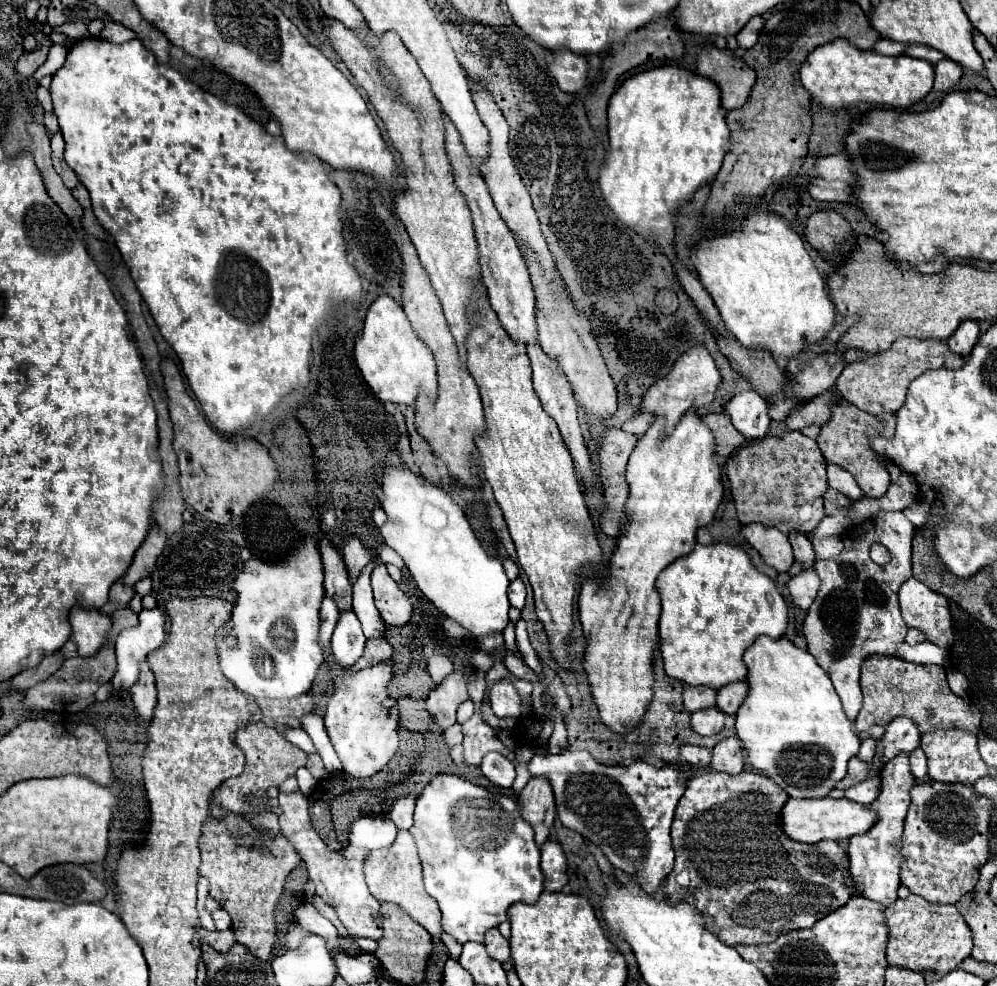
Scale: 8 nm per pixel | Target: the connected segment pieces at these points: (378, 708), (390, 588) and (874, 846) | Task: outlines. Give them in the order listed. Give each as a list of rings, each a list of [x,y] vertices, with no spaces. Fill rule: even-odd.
[[[329,658],[333,676],[339,676],[337,688],[327,704],[325,728],[338,758],[341,758],[342,771],[354,778],[366,778],[379,772],[391,756],[397,752],[397,704],[387,696],[387,684],[393,676],[393,662],[381,662],[365,668],[357,674],[347,674],[337,668],[335,658]],[[365,746],[365,762],[361,762]]]
[[[385,564],[375,566],[371,574],[375,606],[381,612],[381,618],[390,626],[403,626],[413,614],[413,606],[399,584],[387,574]]]
[[[905,752],[897,754],[895,758],[891,758],[883,770],[881,770],[881,794],[877,796],[877,800],[871,804],[871,808],[877,808],[877,812],[881,812],[881,820],[877,820],[877,824],[865,832],[865,836],[853,836],[853,840],[849,840],[849,862],[851,862],[851,876],[855,878],[859,896],[865,896],[869,900],[881,902],[885,906],[893,904],[897,900],[897,890],[901,886],[901,838],[903,838],[903,824],[905,824],[905,816],[909,810],[909,792],[913,786],[917,786],[917,780],[911,774],[909,768],[909,756]]]

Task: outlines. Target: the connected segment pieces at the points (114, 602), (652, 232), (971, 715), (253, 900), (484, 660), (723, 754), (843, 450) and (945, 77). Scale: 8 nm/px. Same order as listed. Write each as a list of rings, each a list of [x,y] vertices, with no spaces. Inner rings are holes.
[[[121,580],[115,582],[111,592],[109,592],[109,602],[101,608],[101,614],[111,614],[119,608],[125,608],[133,596],[135,596],[133,588],[125,588],[125,584]]]
[[[659,66],[627,78],[609,100],[609,150],[599,168],[599,188],[613,214],[639,236],[653,242],[675,267],[683,290],[699,308],[711,332],[727,336],[715,302],[675,257],[675,214],[699,188],[707,186],[731,150],[731,132],[719,102],[719,88],[703,76],[677,66]]]
[[[869,656],[861,666],[861,690],[863,708],[855,720],[859,732],[865,732],[875,724],[889,724],[897,716],[913,718],[921,732],[935,728],[979,730],[981,712],[951,692],[943,666],[917,666],[895,656]]]
[[[239,814],[209,818],[203,824],[199,848],[199,876],[209,880],[209,896],[213,896],[231,916],[236,942],[267,962],[277,939],[273,912],[283,894],[283,884],[291,870],[301,862],[301,856],[297,856],[297,850],[283,834],[273,838],[269,832],[255,828]]]
[[[475,652],[473,656],[471,656],[471,664],[475,666],[475,668],[491,668],[493,666],[493,658],[489,656],[489,654],[485,654],[485,652]]]
[[[727,736],[717,742],[713,748],[713,762],[711,768],[717,772],[737,774],[743,770],[745,760],[745,748],[741,746],[741,740],[737,736]]]
[[[841,400],[841,404],[837,404],[837,408],[833,408],[833,420],[829,420],[829,424],[825,424],[821,428],[817,444],[819,444],[825,460],[829,464],[835,464],[835,466],[847,470],[855,478],[859,488],[865,492],[865,496],[881,498],[881,496],[885,496],[891,480],[889,480],[889,472],[881,464],[883,458],[875,456],[875,452],[871,450],[869,436],[882,435],[893,438],[893,428],[895,427],[895,416],[877,416],[875,418],[875,416],[855,408],[847,400]]]
[[[947,58],[939,60],[937,66],[935,66],[935,86],[933,86],[933,92],[943,94],[943,92],[951,90],[957,84],[957,80],[961,78],[961,74],[963,74],[961,66],[955,64],[953,60],[947,60]]]

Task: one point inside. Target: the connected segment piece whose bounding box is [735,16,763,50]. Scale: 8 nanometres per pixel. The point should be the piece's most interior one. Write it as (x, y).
(747, 36)

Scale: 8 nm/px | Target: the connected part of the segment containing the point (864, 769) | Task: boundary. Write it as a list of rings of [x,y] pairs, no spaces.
[[[853,758],[853,760],[849,760],[849,772],[847,772],[847,776],[841,780],[841,784],[837,788],[847,790],[847,788],[851,788],[851,786],[867,780],[867,776],[869,776],[869,764],[863,762],[863,760],[859,760],[859,758]]]

